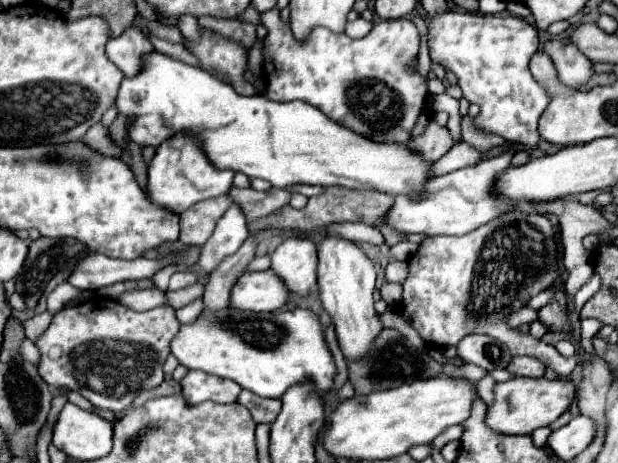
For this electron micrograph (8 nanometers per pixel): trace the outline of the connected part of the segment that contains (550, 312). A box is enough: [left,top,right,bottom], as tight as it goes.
[538,287,570,331]

